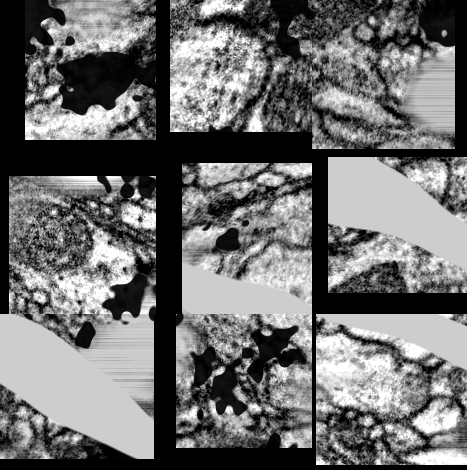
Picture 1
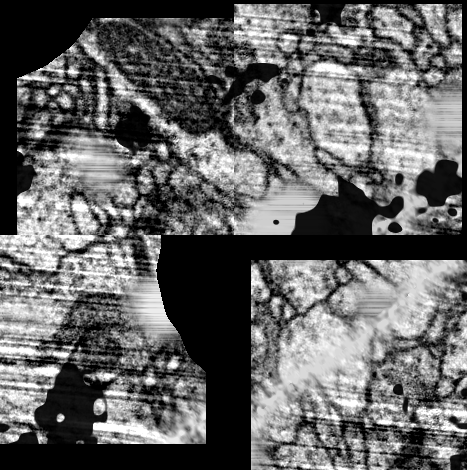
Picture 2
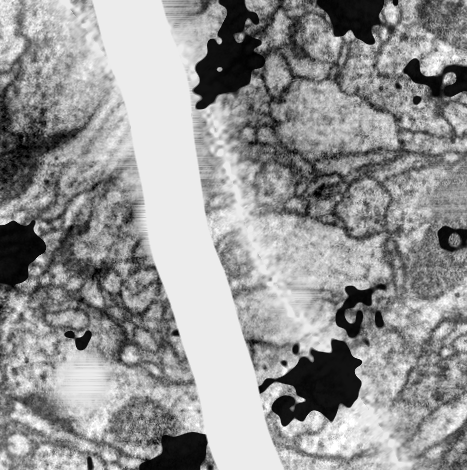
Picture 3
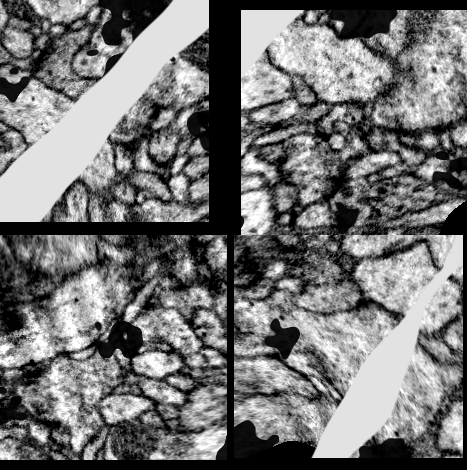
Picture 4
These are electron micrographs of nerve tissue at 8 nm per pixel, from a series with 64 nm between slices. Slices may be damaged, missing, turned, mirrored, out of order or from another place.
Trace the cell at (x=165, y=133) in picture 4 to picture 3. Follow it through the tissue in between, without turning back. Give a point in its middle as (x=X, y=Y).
(x=456, y=113)

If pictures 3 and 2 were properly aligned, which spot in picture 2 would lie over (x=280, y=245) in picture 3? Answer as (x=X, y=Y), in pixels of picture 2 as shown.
(x=403, y=121)

